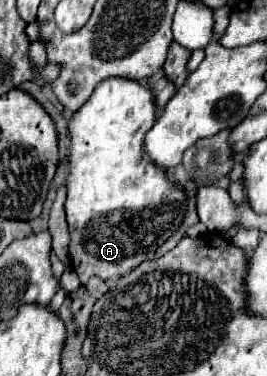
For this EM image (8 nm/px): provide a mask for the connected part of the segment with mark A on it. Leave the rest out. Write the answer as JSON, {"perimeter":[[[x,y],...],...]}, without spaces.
{"perimeter":[[[105,79],[97,85],[89,101],[69,119],[69,175],[67,175],[67,201],[65,213],[71,231],[71,267],[81,283],[91,277],[111,279],[121,277],[135,269],[141,261],[149,259],[181,225],[185,219],[185,193],[167,181],[165,169],[151,163],[143,153],[143,137],[153,127],[155,99],[149,87],[129,79]]]}

